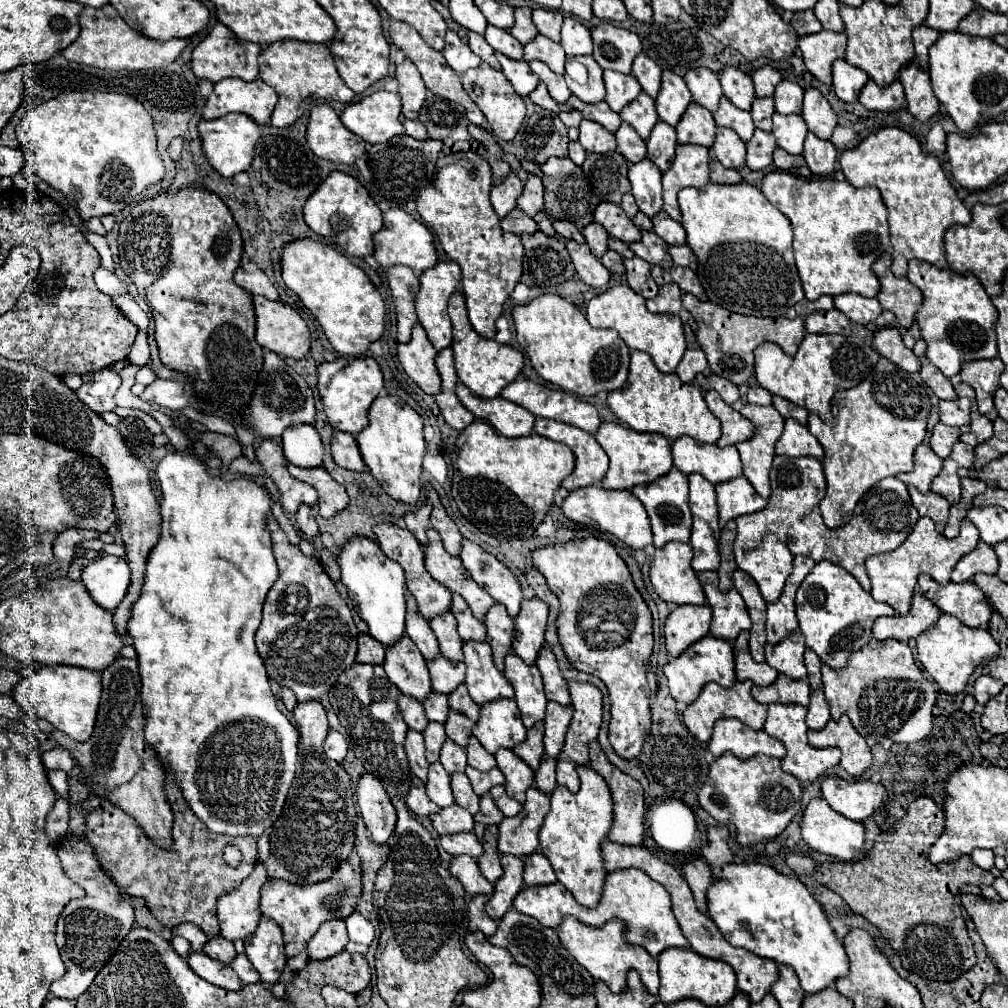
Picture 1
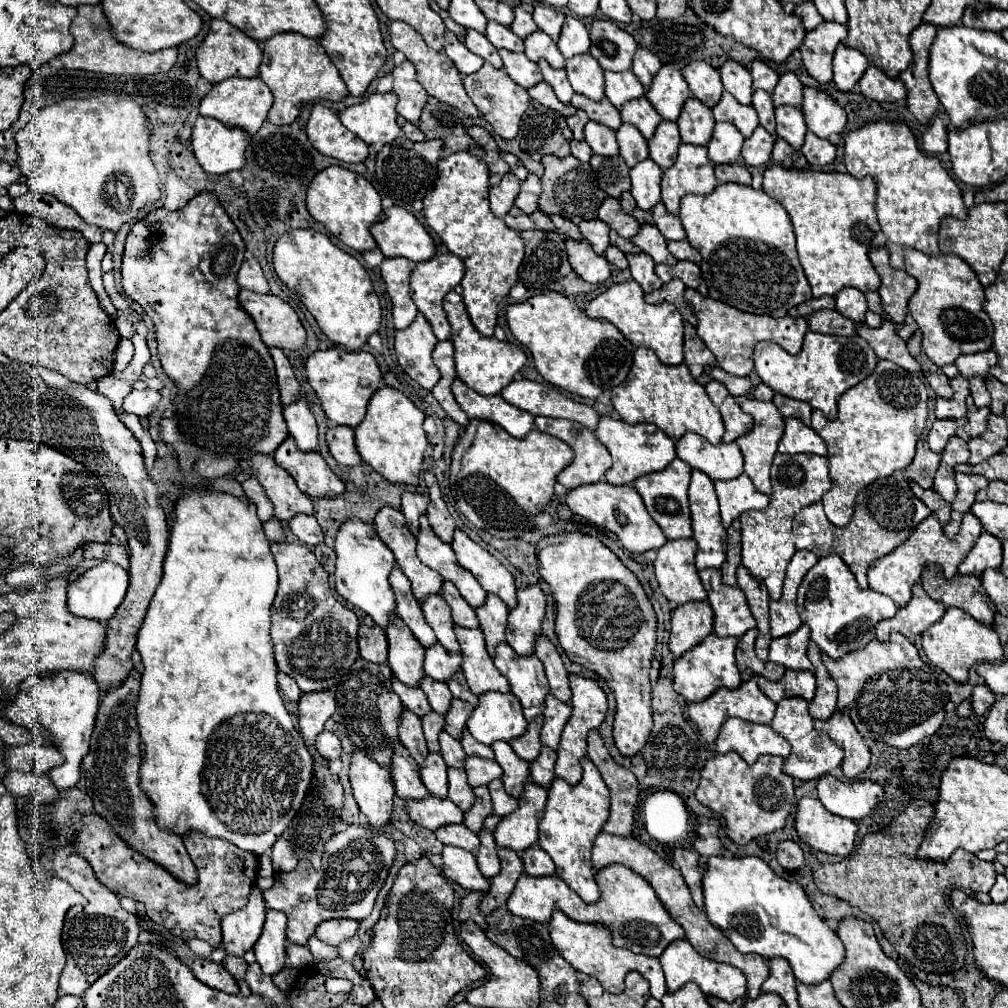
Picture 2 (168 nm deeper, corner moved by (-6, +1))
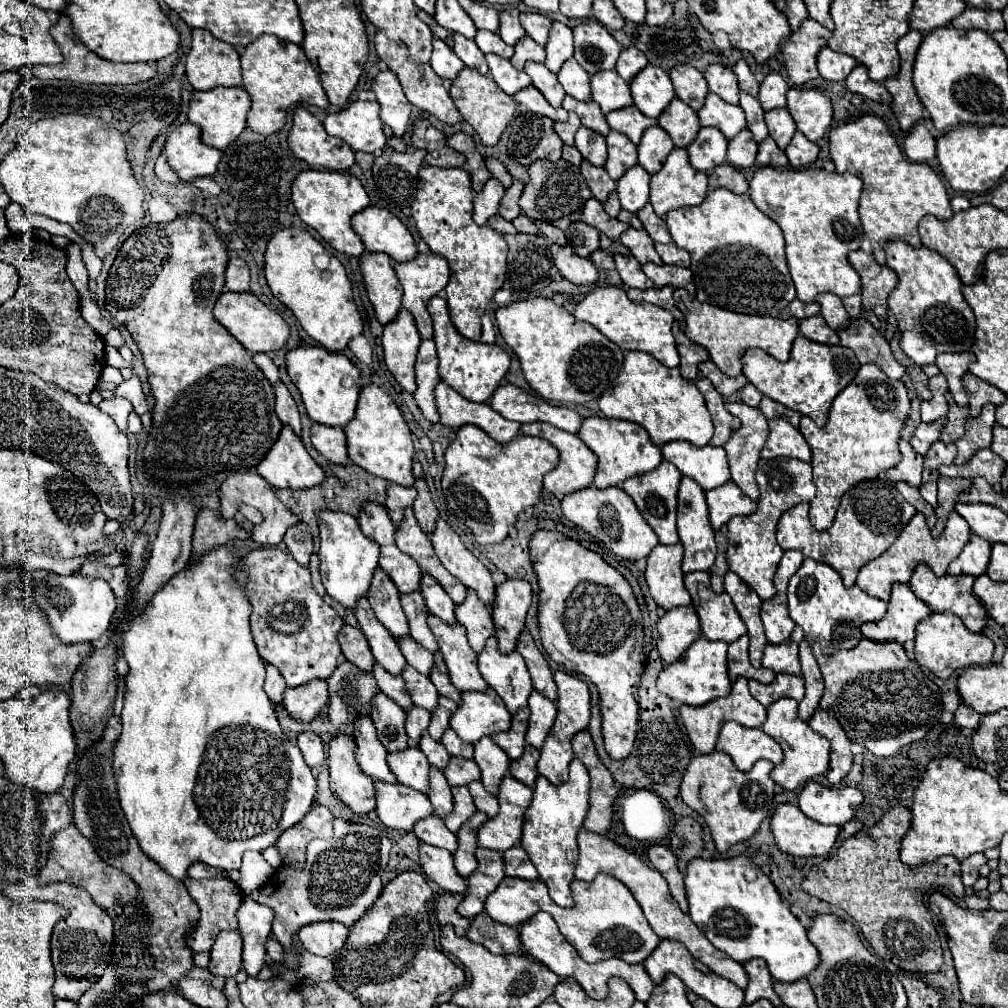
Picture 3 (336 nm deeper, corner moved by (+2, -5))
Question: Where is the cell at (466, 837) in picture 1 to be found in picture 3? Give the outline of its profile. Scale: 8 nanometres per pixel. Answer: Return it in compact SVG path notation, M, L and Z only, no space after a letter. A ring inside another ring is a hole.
M431 815L431 817L425 817L421 821L417 821L413 825L413 833L423 841L423 843L429 843L433 847L441 847L441 849L447 849L449 853L455 851L455 835L443 825L443 819L437 817L437 815Z

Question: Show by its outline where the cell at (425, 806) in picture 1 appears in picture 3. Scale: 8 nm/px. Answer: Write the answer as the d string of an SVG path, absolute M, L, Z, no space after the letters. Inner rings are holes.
M361 715L355 719L355 757L359 767L373 779L379 781L395 781L395 775L391 773L385 755L387 749L383 749L381 741L377 739L377 731L375 725L371 721L369 715Z

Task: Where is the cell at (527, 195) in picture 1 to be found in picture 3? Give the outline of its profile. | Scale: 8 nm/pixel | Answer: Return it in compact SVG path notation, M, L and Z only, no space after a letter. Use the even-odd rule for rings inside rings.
M513 181L513 185L505 191L503 199L501 199L501 205L499 205L499 215L507 221L513 221L521 211L519 211L519 197L523 193L523 183L521 181Z

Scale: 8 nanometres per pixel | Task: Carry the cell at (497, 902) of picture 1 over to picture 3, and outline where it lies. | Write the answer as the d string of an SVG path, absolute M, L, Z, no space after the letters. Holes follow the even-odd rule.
M477 847L475 859L477 859L477 869L467 877L467 893L457 907L457 913L465 919L473 919L479 911L483 911L487 895L493 893L495 887L505 877L503 857L499 851Z

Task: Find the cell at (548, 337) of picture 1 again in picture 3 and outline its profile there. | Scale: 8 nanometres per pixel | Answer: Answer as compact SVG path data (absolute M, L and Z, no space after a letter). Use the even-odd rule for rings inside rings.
M533 297L525 301L515 301L507 307L497 309L495 319L505 343L517 353L521 361L523 377L527 379L531 389L537 391L547 401L581 403L581 405L587 401L593 401L603 393L603 389L607 389L611 381L615 381L615 377L619 375L619 369L623 367L623 351L613 341L609 341L591 323L577 321L567 309L555 305L551 299Z

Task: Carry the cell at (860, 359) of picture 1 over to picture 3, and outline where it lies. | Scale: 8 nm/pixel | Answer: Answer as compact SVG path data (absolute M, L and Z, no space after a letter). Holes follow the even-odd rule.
M797 335L793 341L791 357L789 361L781 363L767 355L761 349L747 349L741 357L743 363L743 375L769 399L775 399L777 403L799 411L801 415L811 417L817 425L825 425L829 407L839 391L845 389L847 383L853 381L853 377L859 371L859 361L851 349L841 345L823 345L815 343L803 335Z

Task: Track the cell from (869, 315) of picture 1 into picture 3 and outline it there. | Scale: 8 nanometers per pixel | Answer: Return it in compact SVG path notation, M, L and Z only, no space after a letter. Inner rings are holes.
M819 293L819 297L815 297L815 301L821 305L821 317L825 319L825 323L831 329L843 329L843 325L847 325L849 315L843 309L843 303L837 295L833 293Z

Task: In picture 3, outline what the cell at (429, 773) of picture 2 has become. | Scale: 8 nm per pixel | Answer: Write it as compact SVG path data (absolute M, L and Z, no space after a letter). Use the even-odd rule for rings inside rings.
M407 747L403 751L387 753L387 763L399 783L427 793L429 761L421 749Z

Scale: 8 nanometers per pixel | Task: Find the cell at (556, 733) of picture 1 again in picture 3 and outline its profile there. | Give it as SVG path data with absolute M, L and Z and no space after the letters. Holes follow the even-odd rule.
M533 691L529 695L529 711L531 711L531 717L529 717L529 729L527 729L527 735L525 735L525 741L537 749L541 749L553 721L555 721L555 703L549 701L547 697L543 697L541 693Z

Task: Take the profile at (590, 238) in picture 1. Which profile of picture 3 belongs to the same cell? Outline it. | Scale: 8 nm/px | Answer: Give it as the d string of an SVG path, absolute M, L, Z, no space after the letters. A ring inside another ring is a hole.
M575 221L565 229L567 243L579 253L581 257L589 257L593 251L599 249L599 231L585 221Z

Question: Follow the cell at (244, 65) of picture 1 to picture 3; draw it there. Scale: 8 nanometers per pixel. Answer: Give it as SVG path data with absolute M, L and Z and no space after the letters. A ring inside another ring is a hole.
M193 29L185 73L191 87L197 91L241 85L241 61L233 45L223 43L201 29Z

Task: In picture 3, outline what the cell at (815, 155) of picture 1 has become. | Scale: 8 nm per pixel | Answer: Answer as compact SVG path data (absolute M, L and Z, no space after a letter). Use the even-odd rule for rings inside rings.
M795 133L791 143L787 145L785 149L785 155L789 157L789 163L791 167L795 169L801 169L801 167L809 167L815 159L817 159L817 153L819 153L819 147L815 143L811 143L803 133Z

